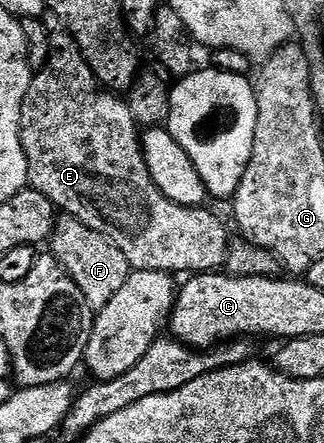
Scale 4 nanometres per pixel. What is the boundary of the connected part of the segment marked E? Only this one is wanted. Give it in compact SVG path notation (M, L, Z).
M54 18L49 21L50 25L50 57L43 68L37 69L33 73L30 89L22 103L22 145L24 154L28 162L28 184L35 188L40 194L44 194L54 203L55 209L61 210L65 215L75 216L84 226L92 226L104 238L111 240L128 258L131 269L143 272L144 270L156 270L157 272L168 272L179 274L214 274L226 263L226 256L230 252L231 233L226 233L226 228L222 225L222 220L214 212L209 212L209 207L193 208L192 206L180 206L172 202L172 198L164 198L152 182L152 174L148 174L148 166L142 157L142 142L140 139L140 125L132 118L132 110L129 103L121 95L115 94L99 84L98 79L92 74L88 62L82 56L74 36L67 28L63 28L61 20Z

